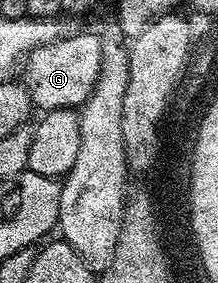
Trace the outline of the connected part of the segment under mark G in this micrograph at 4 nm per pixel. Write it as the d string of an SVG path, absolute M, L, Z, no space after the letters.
M82 32L79 36L68 36L56 39L51 44L42 44L36 50L32 50L24 61L22 76L20 72L20 80L28 90L31 105L35 109L42 108L43 113L57 108L77 109L85 104L100 74L102 36L98 34L93 36L90 32Z

